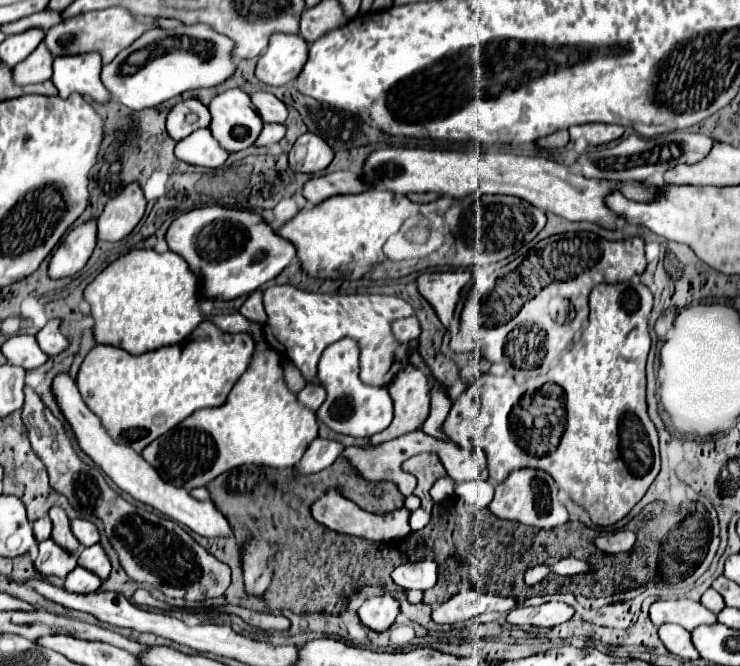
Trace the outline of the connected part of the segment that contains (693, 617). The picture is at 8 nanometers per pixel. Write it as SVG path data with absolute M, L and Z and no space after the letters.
M675 599L675 601L655 601L649 609L653 625L663 625L663 623L677 623L685 627L687 631L693 631L699 625L711 625L717 621L717 617L707 611L699 601L691 599Z

